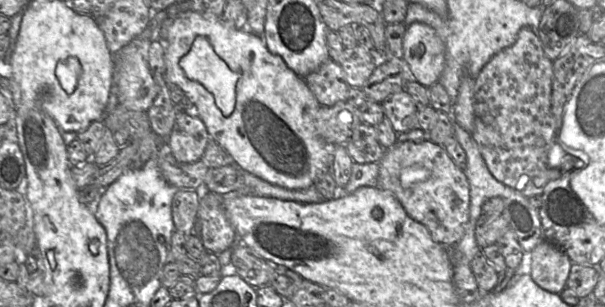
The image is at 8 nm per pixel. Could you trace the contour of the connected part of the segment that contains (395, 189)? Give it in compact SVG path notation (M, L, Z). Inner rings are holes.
M430 140L398 142L386 149L379 163L378 186L391 192L414 221L424 225L433 241L444 246L456 245L465 234L470 216L470 188L463 170L459 169L444 147Z

